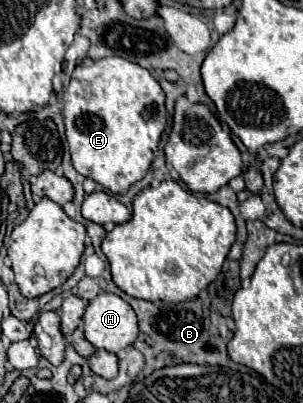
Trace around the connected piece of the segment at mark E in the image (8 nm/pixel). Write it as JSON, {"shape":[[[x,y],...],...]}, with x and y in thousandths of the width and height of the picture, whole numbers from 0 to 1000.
{"shape":[[[396,139],[337,144],[304,164],[251,164],[231,213],[211,228],[211,303],[218,347],[238,382],[238,407],[257,432],[304,442],[370,481],[416,481],[429,457],[469,447],[521,372],[535,328],[548,323],[548,233],[482,169]]]}

